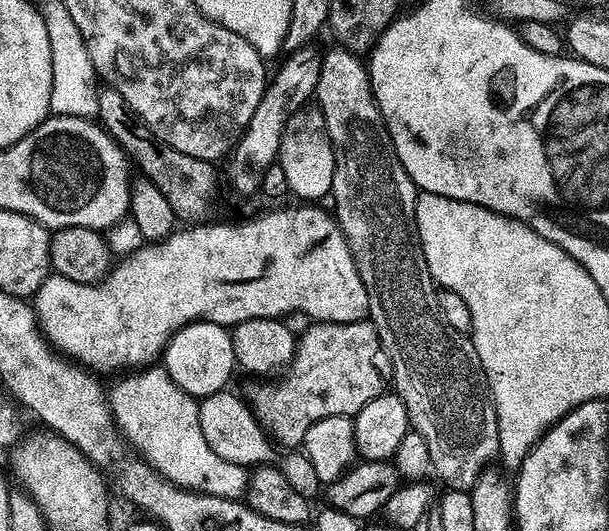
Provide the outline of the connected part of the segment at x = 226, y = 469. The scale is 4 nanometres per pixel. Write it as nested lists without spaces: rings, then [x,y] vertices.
[[[151,365],[146,369],[127,373],[115,388],[110,388],[109,402],[111,405],[111,418],[115,420],[116,428],[124,440],[142,458],[146,459],[148,465],[158,471],[164,479],[189,491],[200,491],[202,495],[216,495],[222,499],[244,498],[247,489],[247,476],[249,474],[246,466],[230,464],[222,457],[217,457],[205,441],[201,433],[198,421],[197,399],[178,387],[170,377],[163,365]]]

